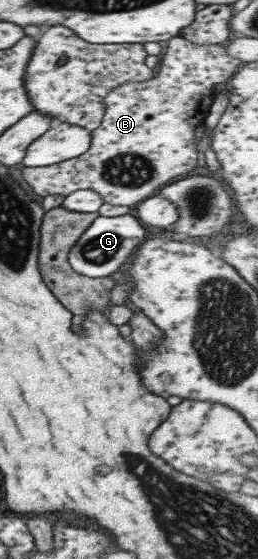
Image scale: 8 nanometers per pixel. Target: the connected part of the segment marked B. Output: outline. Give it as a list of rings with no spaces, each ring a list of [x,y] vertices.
[[[178,36],[166,41],[166,51],[158,61],[160,67],[155,77],[148,81],[119,85],[105,95],[105,108],[100,125],[91,131],[89,148],[82,155],[44,167],[22,168],[22,179],[34,195],[65,196],[77,189],[91,189],[103,197],[103,203],[132,207],[143,199],[156,195],[156,191],[165,185],[186,177],[186,173],[194,169],[198,161],[198,151],[192,142],[193,129],[207,116],[208,107],[215,95],[215,85],[226,84],[242,63],[235,57],[226,55],[224,45],[200,46]]]

